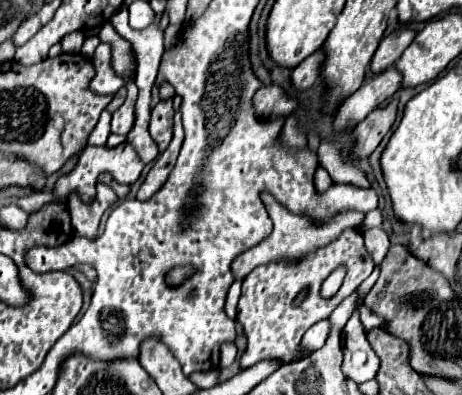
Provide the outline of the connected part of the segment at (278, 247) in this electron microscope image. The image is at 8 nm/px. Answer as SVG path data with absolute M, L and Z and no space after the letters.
M268 199L268 213L270 213L272 221L276 223L276 227L268 239L264 239L250 251L244 251L244 253L240 253L240 257L236 257L231 266L235 279L244 279L256 265L262 265L268 261L300 261L304 257L308 257L312 251L318 251L320 247L326 247L328 243L332 243L336 239L336 235L340 235L340 231L346 231L348 227L358 227L364 217L364 213L342 213L332 223L328 223L324 227L314 227L308 219L292 215L288 209L284 209L282 205L278 205L272 199Z

